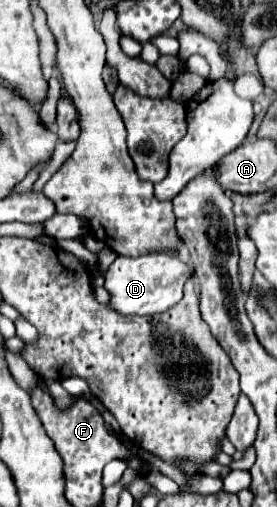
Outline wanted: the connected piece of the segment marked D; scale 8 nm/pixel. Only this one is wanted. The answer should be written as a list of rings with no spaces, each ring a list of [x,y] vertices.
[[[155,252],[139,258],[117,256],[105,274],[105,288],[111,292],[111,308],[121,314],[157,314],[183,298],[183,286],[191,276],[193,268],[173,254]]]

